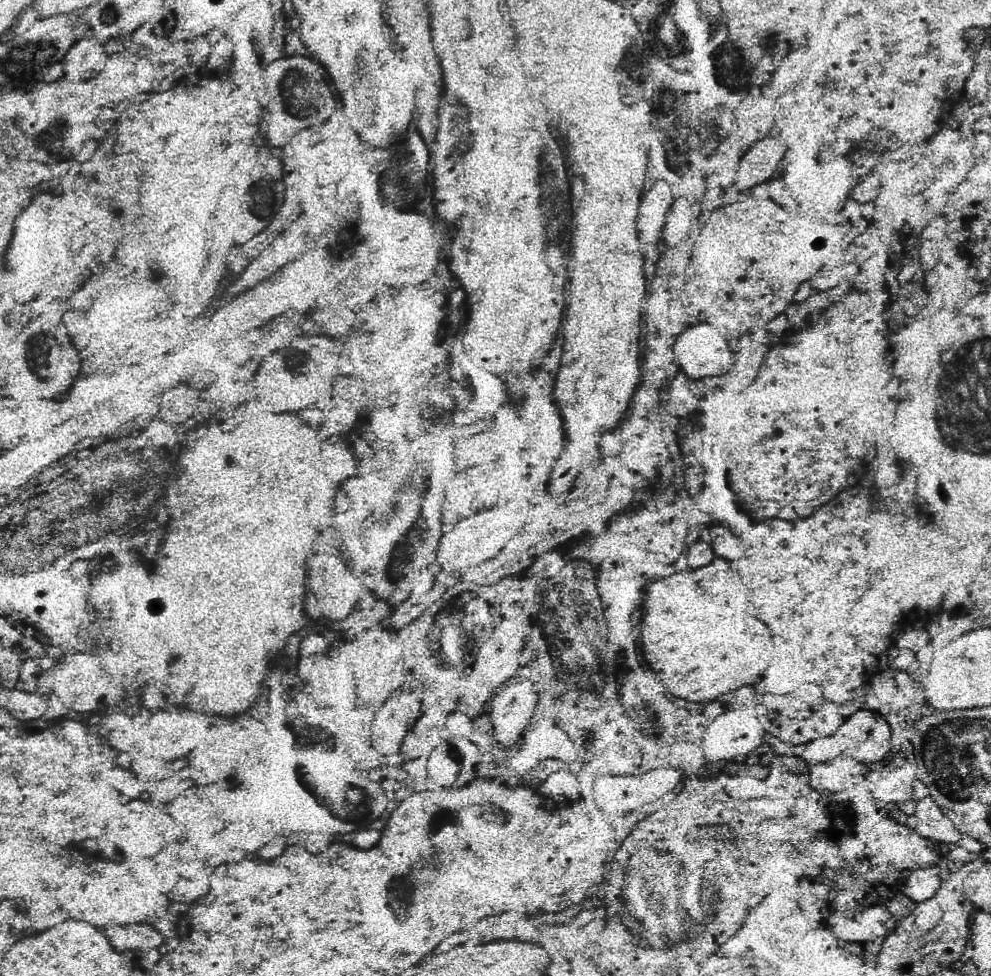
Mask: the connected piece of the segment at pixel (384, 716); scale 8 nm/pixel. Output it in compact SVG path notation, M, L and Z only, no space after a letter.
M397 691L377 705L371 729L371 745L385 755L401 751L403 737L421 715L421 697L415 691Z

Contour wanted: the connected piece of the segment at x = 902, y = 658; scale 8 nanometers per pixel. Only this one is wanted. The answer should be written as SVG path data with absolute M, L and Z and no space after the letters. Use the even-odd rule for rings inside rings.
M903 649L903 651L897 655L893 667L895 667L897 671L907 671L907 669L911 669L913 661L915 661L915 651L911 651L911 649Z

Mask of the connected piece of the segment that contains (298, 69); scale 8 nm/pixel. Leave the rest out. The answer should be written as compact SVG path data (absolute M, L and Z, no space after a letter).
M283 55L265 67L269 83L269 131L267 143L275 149L283 149L285 143L303 127L313 127L319 121L331 117L335 109L335 97L331 91L329 75L307 55Z

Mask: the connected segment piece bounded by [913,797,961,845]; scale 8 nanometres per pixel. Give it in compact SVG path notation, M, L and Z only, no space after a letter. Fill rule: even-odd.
M921 799L915 805L915 831L923 837L923 839L935 839L947 845L955 845L961 839L961 833L953 827L953 823L937 811L935 803L931 799Z

